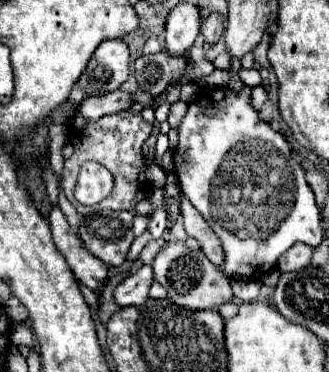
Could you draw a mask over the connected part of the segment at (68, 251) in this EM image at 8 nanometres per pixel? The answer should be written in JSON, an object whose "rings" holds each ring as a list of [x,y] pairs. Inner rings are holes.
{"rings":[[[53,207],[51,215],[49,215],[49,223],[51,223],[51,231],[53,231],[53,241],[55,241],[57,249],[61,251],[61,255],[67,259],[77,281],[81,285],[89,287],[91,291],[97,291],[103,285],[107,285],[109,283],[107,265],[85,249],[83,241],[71,231],[71,227],[59,207]]]}

